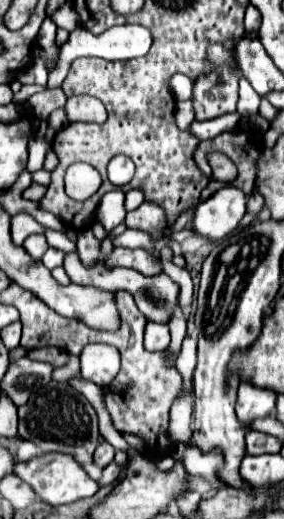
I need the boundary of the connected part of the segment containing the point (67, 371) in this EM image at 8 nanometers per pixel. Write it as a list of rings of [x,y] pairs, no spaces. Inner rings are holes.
[[[69,354],[69,362],[61,368],[55,368],[53,372],[53,380],[63,380],[63,382],[69,382],[73,378],[81,378],[81,372],[79,372],[79,358]]]

